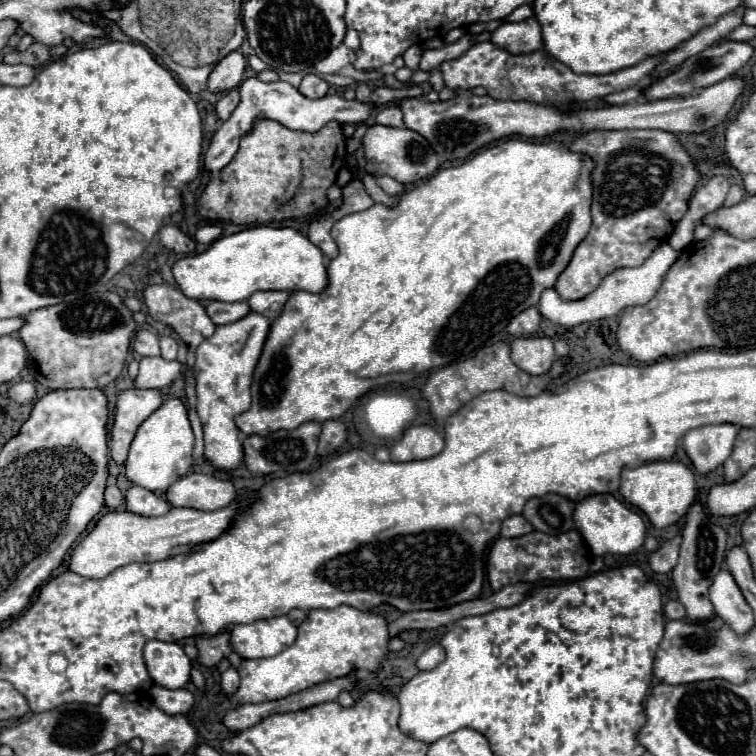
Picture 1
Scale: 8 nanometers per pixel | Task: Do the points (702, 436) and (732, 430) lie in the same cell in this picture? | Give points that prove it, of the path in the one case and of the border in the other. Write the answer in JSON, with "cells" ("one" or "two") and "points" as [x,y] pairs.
{"cells":"one","points":[[712,432]]}

